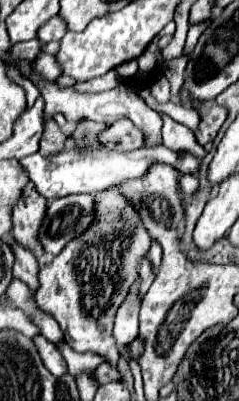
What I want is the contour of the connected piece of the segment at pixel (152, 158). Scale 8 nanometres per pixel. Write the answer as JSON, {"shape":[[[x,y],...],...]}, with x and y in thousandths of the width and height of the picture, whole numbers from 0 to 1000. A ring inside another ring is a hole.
{"shape":[[[657,364],[657,369],[582,369],[582,374],[548,374],[548,379],[331,379],[314,367],[289,367],[276,377],[213,389],[213,394],[180,394],[172,384],[130,384],[113,394],[96,394],[96,414],[121,429],[130,454],[155,464],[163,484],[205,494],[255,494],[255,489],[289,489],[289,484],[397,484],[414,474],[439,474],[456,464],[481,464],[515,449],[540,444],[582,444],[607,434],[615,414],[632,414],[632,404],[690,404],[715,409],[724,419],[757,424],[757,429],[799,429],[816,434],[833,419],[833,399],[774,379],[766,399],[741,389],[741,379],[690,369],[690,364]]]}

